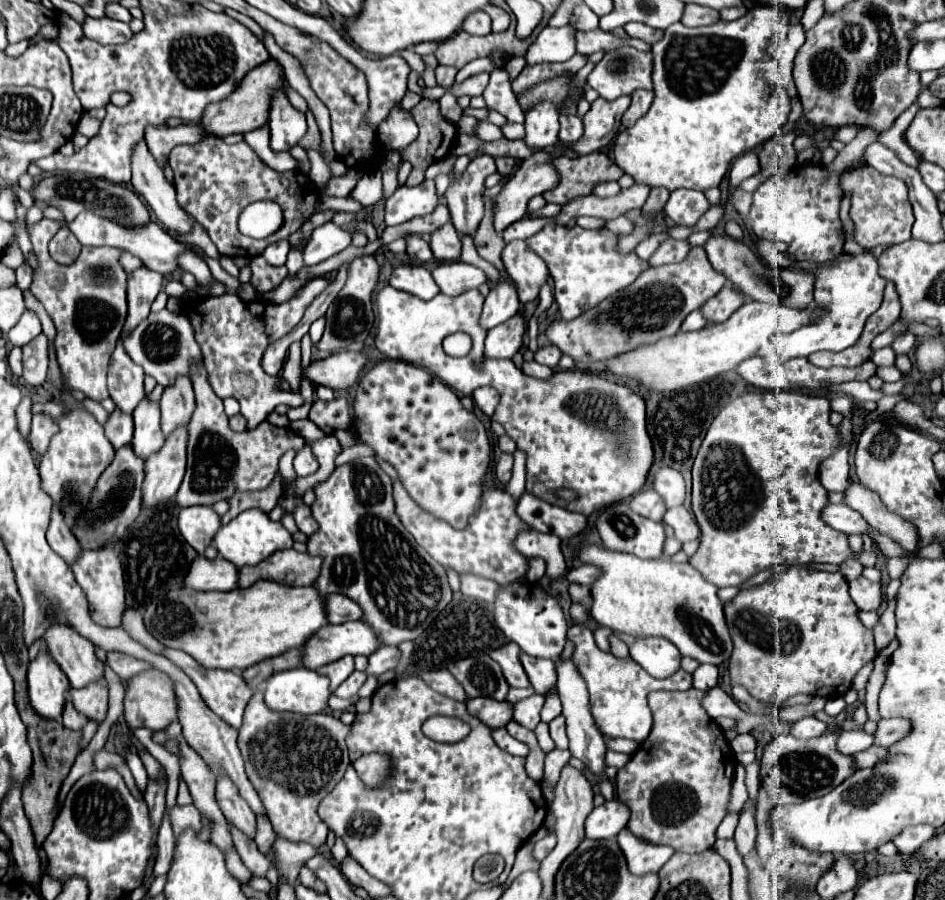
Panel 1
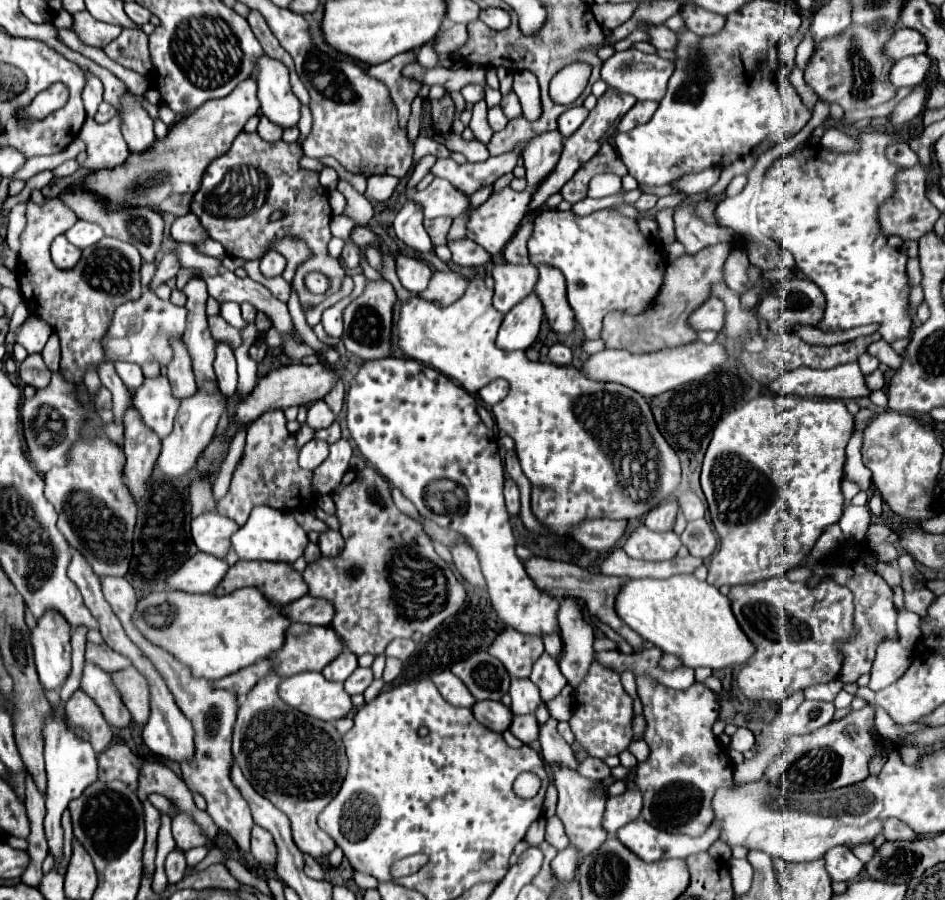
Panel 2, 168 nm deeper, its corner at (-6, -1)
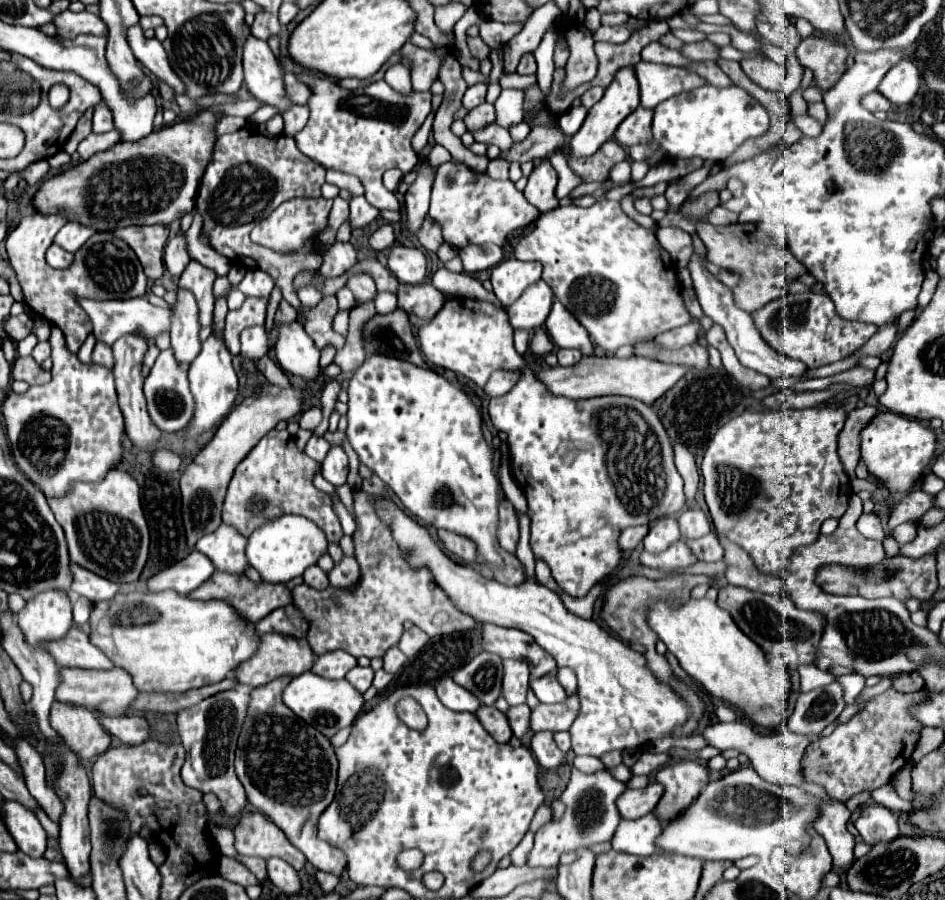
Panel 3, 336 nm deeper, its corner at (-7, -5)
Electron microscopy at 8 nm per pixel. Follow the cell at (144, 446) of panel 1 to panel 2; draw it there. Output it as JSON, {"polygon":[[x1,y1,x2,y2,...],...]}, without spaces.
{"polygon":[[165,376,147,378,133,396,133,406,141,414,147,428,159,438,165,438,173,430,173,418,179,402,171,398,171,386]]}

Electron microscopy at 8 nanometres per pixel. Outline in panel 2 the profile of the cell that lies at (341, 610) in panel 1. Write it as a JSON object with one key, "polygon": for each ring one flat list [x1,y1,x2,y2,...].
{"polygon":[[305,594,303,598,287,604,283,612,293,620,293,622,307,622,315,626,329,626,335,618,335,606,333,602,325,598,315,598,311,594]]}

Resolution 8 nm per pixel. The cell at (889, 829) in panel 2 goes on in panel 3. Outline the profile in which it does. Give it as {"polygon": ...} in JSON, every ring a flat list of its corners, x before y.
{"polygon":[[866,804,860,808,860,816,854,822,856,830,860,832,862,840,870,846,878,842,888,842,898,836,898,822,896,816,880,806,880,804]]}

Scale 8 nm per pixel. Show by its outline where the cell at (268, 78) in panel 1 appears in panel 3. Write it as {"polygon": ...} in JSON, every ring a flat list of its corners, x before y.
{"polygon":[[200,112,194,120,176,122,168,128,148,134,146,138,140,138,138,142,118,142,112,148,98,152,84,162,70,166,66,172,44,180,32,198,32,206,40,214,62,214,66,220,88,226,94,232,112,232,116,228,126,228,132,224,170,224,174,220,180,220,184,214,194,210,196,190,204,174,204,166,208,166,208,158,212,156,212,146,216,142,212,132,214,122,214,114]]}

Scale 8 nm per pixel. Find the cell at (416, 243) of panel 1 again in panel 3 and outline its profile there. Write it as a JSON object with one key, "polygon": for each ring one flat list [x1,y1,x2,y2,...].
{"polygon":[[422,160,418,164,418,176,410,184,404,204,406,204,406,218,408,218,408,232,416,234,420,228,420,222,428,214,428,194,432,188,432,178,434,178,434,168,428,164,428,160]]}

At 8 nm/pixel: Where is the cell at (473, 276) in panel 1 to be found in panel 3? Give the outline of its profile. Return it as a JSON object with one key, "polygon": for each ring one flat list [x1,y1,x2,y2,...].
{"polygon":[[400,284,398,288,398,308,406,314,414,314,418,318,434,318,436,312,444,306,444,296,434,284]]}

